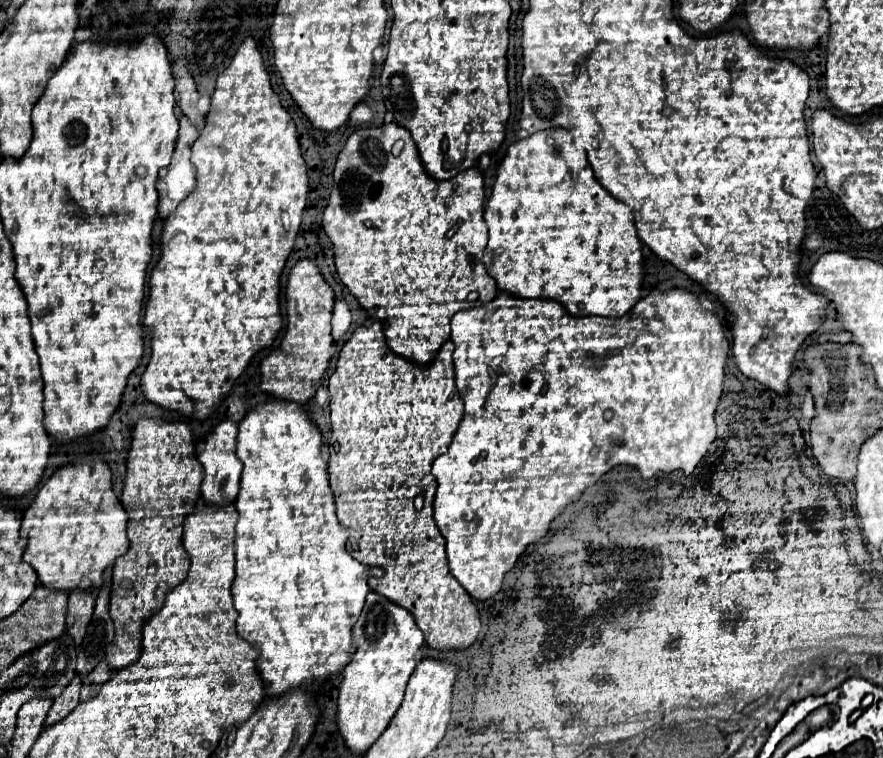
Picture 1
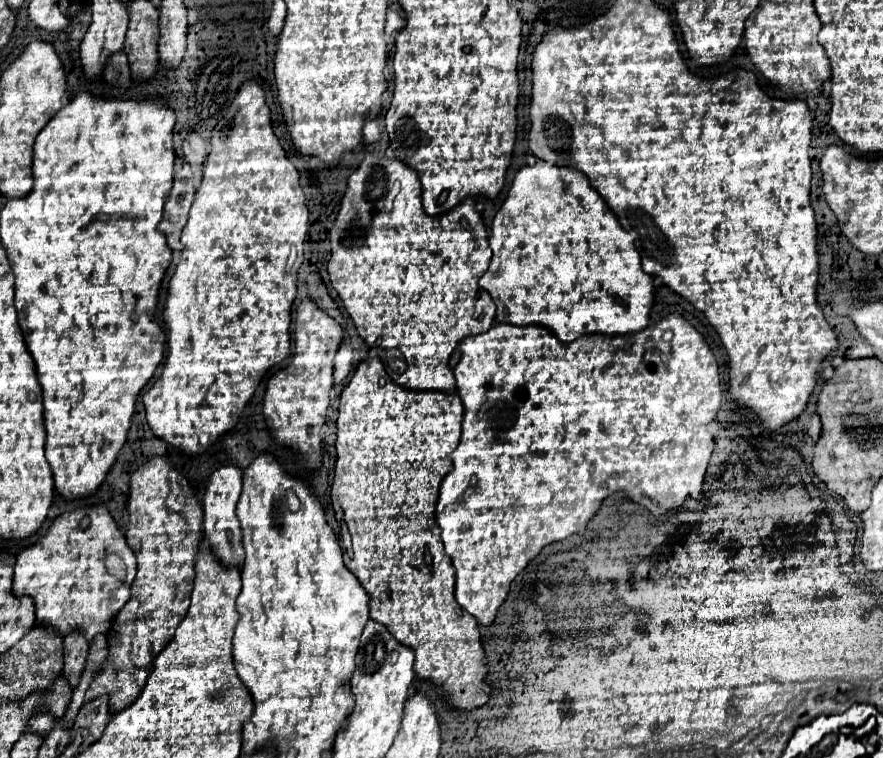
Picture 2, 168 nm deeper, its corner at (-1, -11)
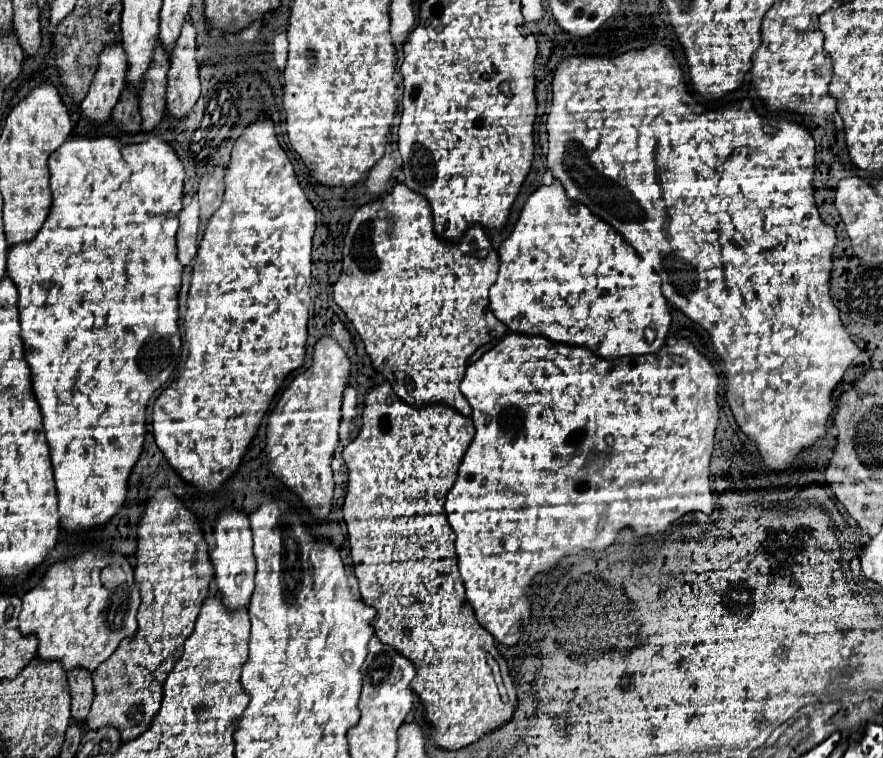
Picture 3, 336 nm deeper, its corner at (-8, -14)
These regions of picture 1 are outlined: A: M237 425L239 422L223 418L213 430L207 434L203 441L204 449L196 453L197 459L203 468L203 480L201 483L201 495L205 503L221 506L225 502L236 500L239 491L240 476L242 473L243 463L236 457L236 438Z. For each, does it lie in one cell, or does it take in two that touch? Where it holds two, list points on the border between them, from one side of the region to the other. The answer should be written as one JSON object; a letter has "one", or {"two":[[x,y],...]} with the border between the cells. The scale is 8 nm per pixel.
{"A":"one"}

